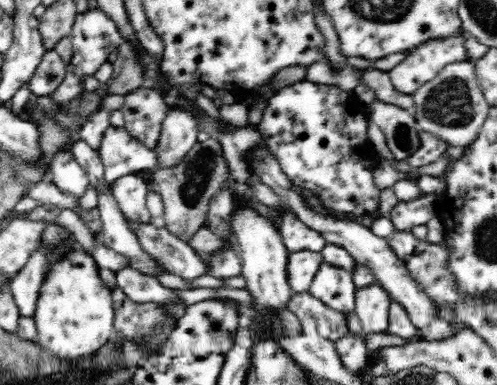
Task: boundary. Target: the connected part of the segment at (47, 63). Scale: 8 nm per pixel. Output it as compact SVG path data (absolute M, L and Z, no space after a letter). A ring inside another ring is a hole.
M47 50L29 82L32 97L53 93L65 77L65 65L54 50Z

